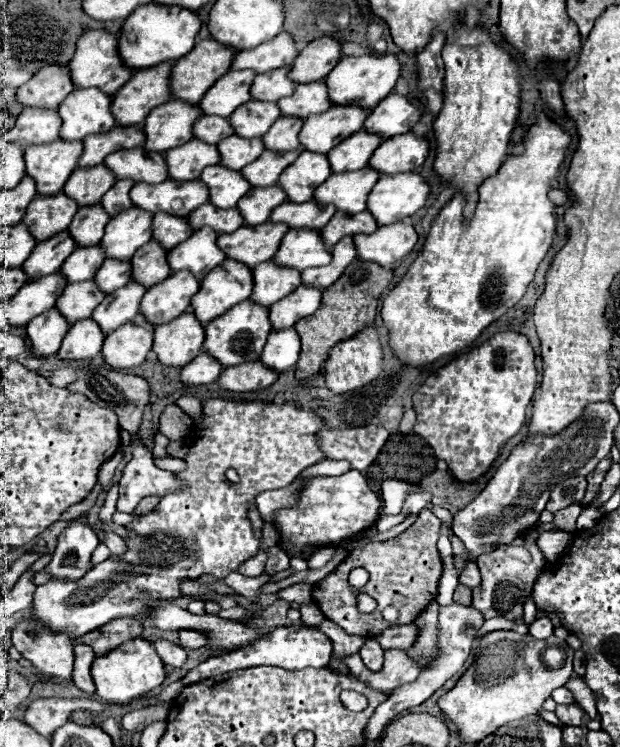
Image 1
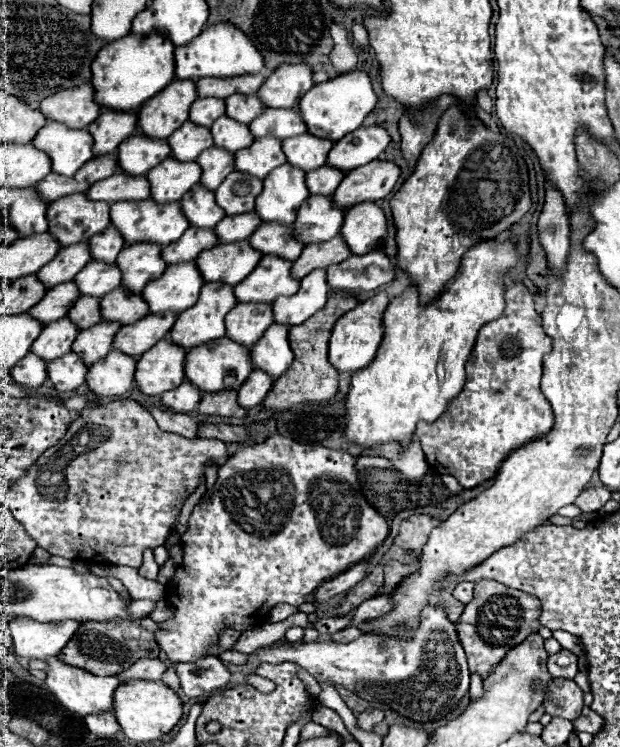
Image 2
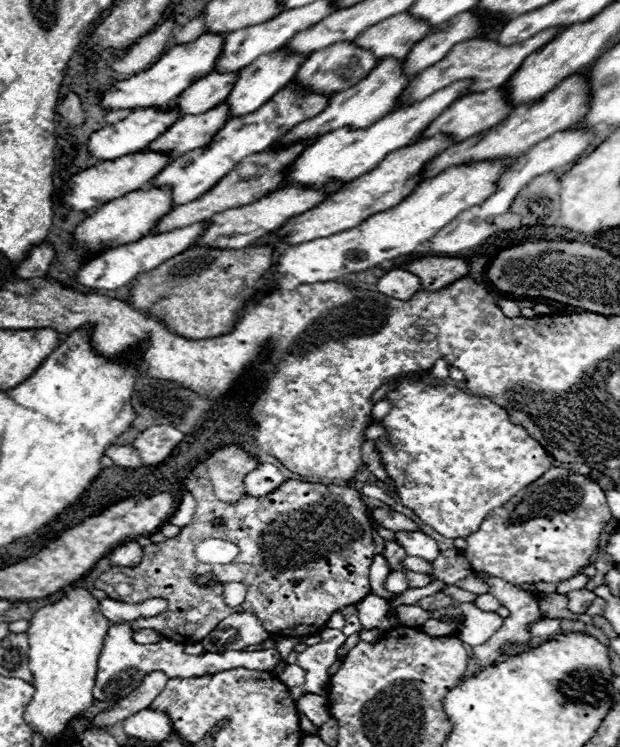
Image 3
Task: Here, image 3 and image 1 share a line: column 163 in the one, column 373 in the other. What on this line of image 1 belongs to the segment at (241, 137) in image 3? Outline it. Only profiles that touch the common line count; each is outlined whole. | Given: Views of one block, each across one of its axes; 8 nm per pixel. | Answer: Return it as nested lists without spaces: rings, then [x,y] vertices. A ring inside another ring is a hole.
[[[356,170],[356,174],[332,174],[324,184],[314,190],[314,200],[318,204],[334,204],[336,210],[346,214],[360,214],[366,210],[366,198],[380,174],[370,170]]]

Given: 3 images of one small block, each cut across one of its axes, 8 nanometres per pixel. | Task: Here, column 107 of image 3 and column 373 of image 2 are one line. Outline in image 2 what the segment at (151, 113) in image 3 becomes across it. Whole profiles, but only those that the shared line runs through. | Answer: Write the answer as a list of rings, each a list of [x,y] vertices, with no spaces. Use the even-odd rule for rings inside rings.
[[[372,126],[354,130],[352,134],[346,134],[340,142],[332,146],[328,152],[328,166],[338,168],[342,172],[354,170],[358,166],[364,166],[368,162],[374,162],[388,146],[390,136],[384,128]]]

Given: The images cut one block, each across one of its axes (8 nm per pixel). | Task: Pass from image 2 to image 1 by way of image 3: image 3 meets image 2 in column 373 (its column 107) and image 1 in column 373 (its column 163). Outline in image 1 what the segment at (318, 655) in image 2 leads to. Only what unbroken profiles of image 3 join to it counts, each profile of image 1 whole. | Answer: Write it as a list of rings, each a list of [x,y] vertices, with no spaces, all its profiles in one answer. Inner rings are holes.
[[[366,640],[366,644],[362,646],[360,650],[360,656],[364,660],[364,664],[370,668],[370,670],[380,670],[382,668],[382,662],[384,662],[384,650],[380,648],[380,644],[376,644],[376,640]]]

